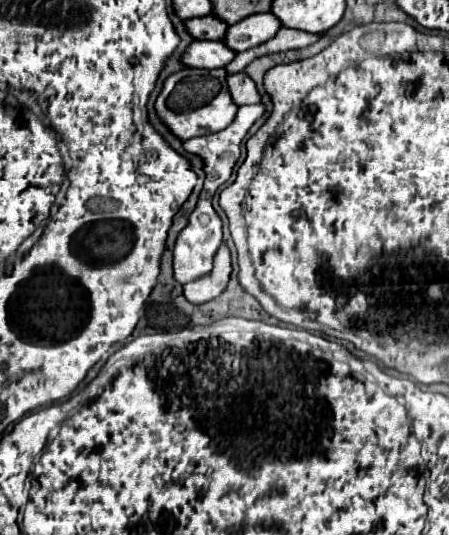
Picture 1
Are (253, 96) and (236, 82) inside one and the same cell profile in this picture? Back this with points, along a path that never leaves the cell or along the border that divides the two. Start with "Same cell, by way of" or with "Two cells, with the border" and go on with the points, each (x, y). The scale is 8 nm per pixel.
Same cell, by way of (239, 96)

